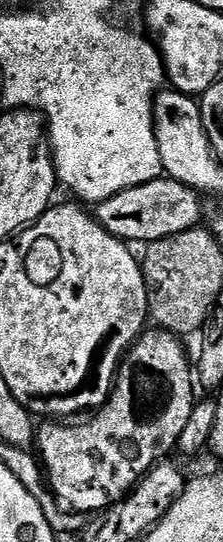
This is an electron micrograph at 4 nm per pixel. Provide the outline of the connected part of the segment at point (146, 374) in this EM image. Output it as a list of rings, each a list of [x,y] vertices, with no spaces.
[[[147,329],[135,340],[130,351],[123,356],[119,373],[115,376],[115,385],[107,404],[98,408],[88,423],[79,423],[70,427],[67,421],[47,421],[38,428],[38,458],[45,472],[46,484],[58,499],[60,508],[66,511],[102,513],[114,503],[131,494],[139,480],[155,466],[164,462],[170,451],[179,446],[181,433],[189,425],[191,410],[195,407],[196,384],[193,382],[193,363],[187,360],[178,338],[162,329]]]

